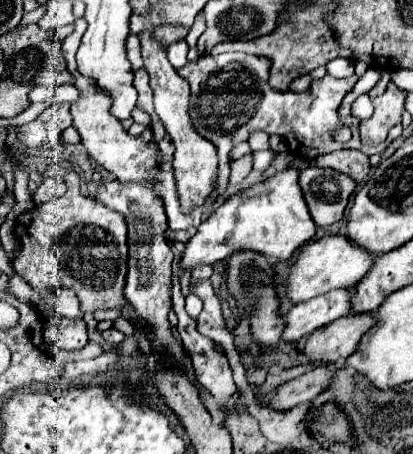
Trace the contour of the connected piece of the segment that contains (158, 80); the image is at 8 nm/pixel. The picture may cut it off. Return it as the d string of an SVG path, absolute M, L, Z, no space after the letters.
M147 29L139 35L141 39L141 53L145 59L145 69L149 71L151 77L151 87L155 93L155 113L163 121L167 133L171 135L175 143L175 177L177 177L177 189L179 189L179 201L183 211L191 211L199 203L205 203L205 193L213 191L213 181L215 181L215 171L217 171L217 151L215 145L203 139L193 127L189 119L189 83L177 75L177 71L171 67L167 61L167 51L161 43L155 43L151 39L151 31Z

